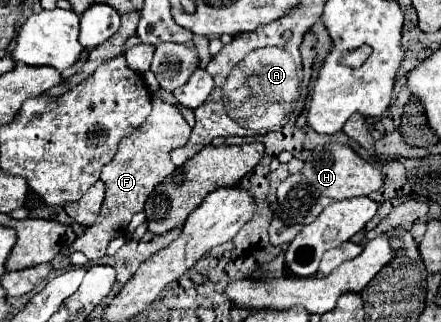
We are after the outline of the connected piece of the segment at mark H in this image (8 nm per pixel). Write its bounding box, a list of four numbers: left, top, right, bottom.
[269,143,383,245]

